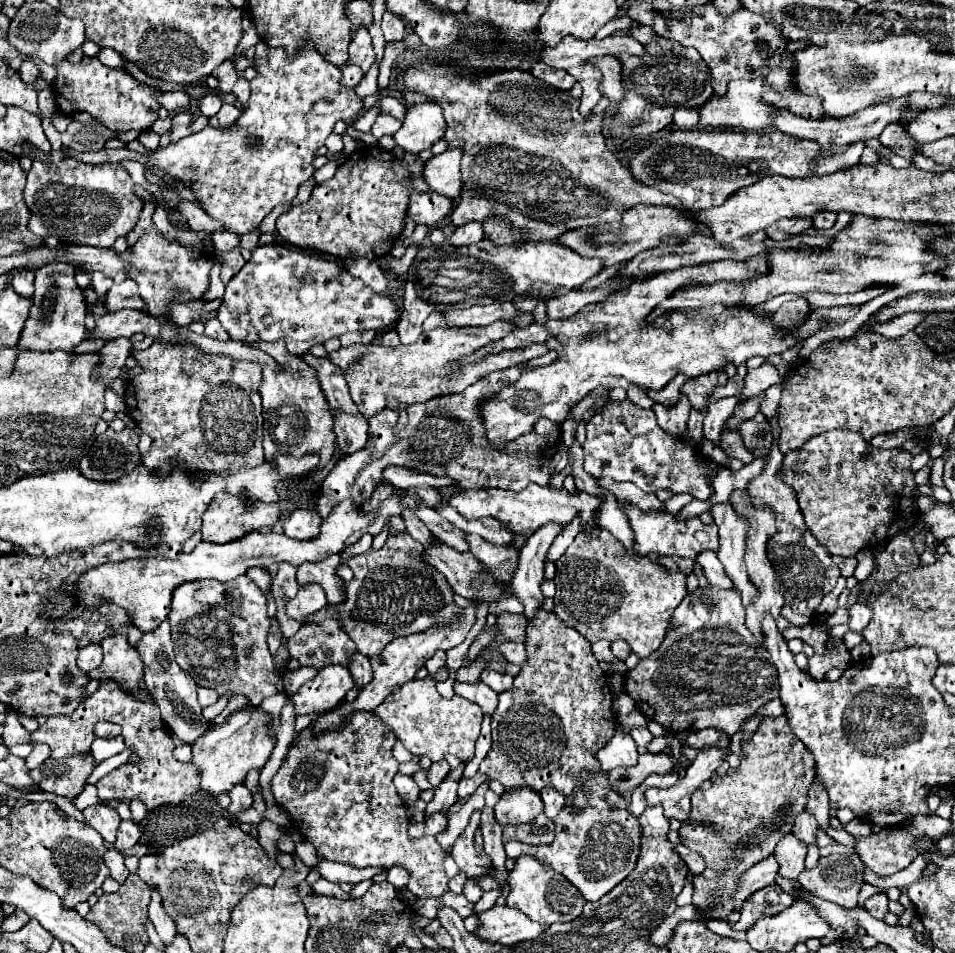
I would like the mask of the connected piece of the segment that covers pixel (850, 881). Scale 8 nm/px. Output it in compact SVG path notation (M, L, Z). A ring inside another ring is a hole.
M856 852L854 854L830 854L830 856L822 856L816 868L804 870L798 876L798 882L804 886L804 890L812 892L814 896L822 900L834 902L842 908L856 908L860 888L864 886L864 870L866 870L866 864L860 860Z

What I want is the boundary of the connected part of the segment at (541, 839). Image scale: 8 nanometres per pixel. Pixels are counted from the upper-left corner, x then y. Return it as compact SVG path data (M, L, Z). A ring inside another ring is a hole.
M540 814L536 816L536 822L528 826L508 826L508 830L504 830L504 842L508 840L520 840L532 846L550 844L554 840L554 822Z

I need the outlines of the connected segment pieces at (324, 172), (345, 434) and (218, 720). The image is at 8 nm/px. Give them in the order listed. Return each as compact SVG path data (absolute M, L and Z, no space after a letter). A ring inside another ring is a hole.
M330 160L328 164L324 164L320 170L314 172L314 180L320 184L320 182L326 182L328 178L332 178L332 174L336 172L336 160Z
M330 410L330 412L334 418L334 434L340 450L344 454L352 454L360 450L360 446L368 442L368 420L362 414L350 416L342 410Z
M232 696L224 710L214 719L214 724L223 724L231 714L249 705L250 700L246 696Z

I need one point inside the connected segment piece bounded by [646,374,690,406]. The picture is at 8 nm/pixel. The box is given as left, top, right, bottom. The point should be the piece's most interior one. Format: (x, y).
(669, 395)

